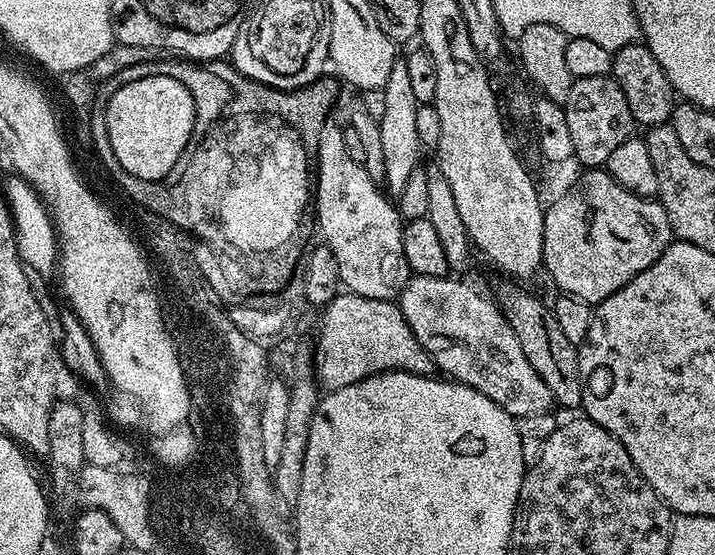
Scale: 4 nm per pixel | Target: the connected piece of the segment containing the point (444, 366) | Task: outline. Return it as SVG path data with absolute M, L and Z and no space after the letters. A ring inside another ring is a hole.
M413 275L400 292L398 303L418 342L430 354L433 365L445 377L465 384L498 402L514 417L552 412L550 386L526 362L510 322L491 299L476 288L448 276Z

